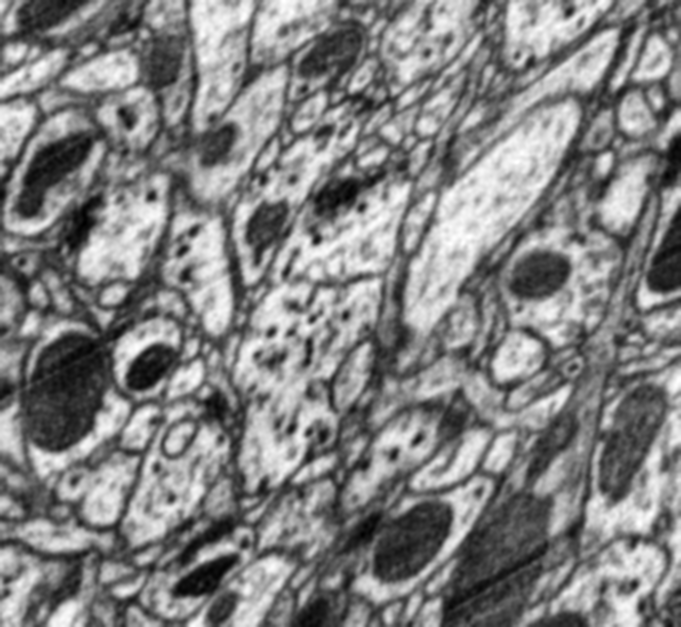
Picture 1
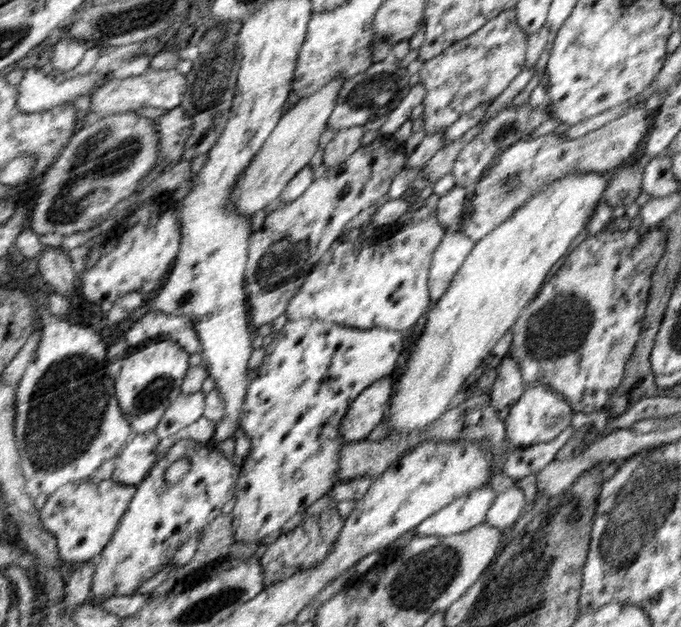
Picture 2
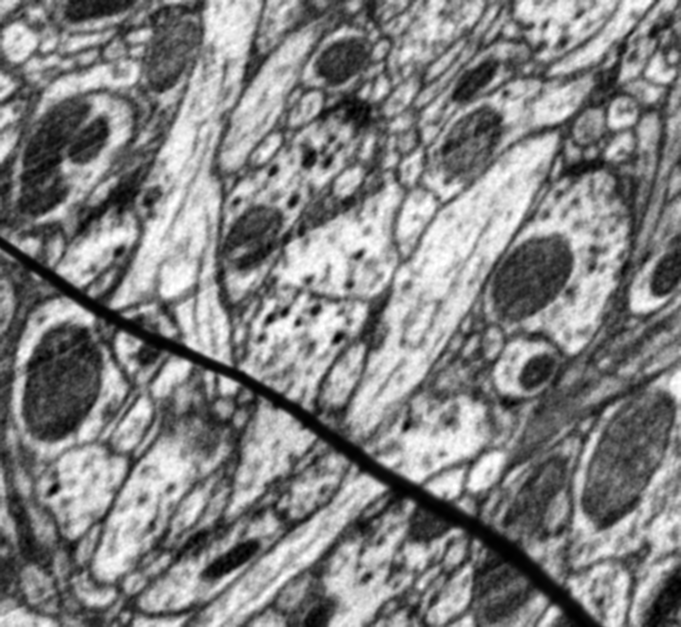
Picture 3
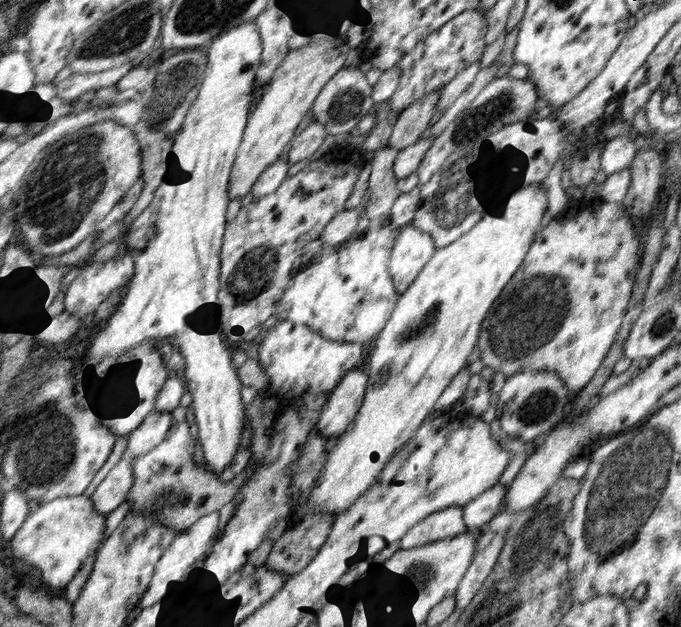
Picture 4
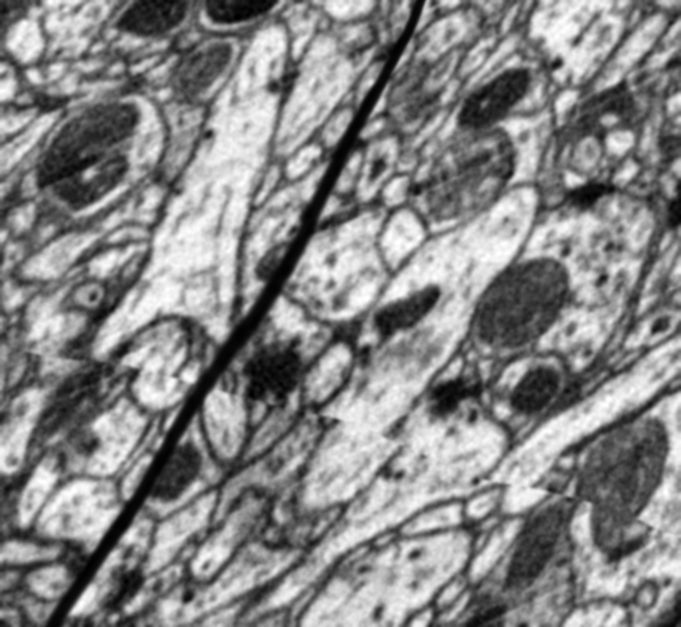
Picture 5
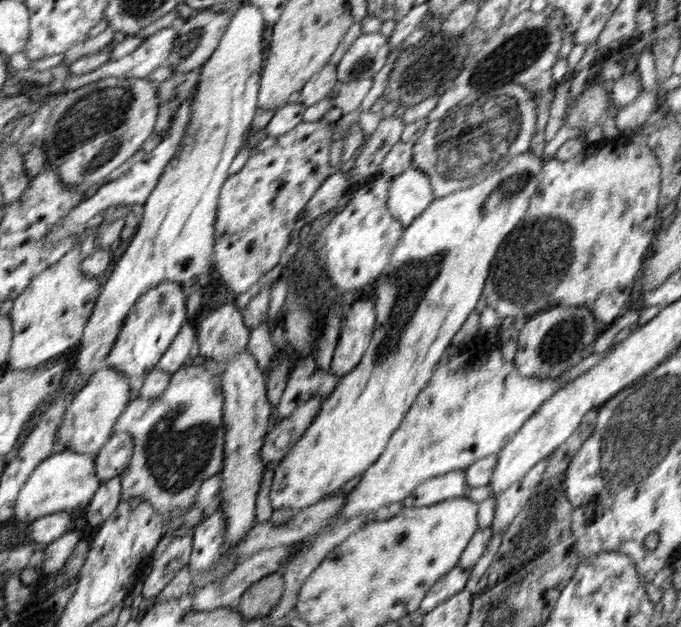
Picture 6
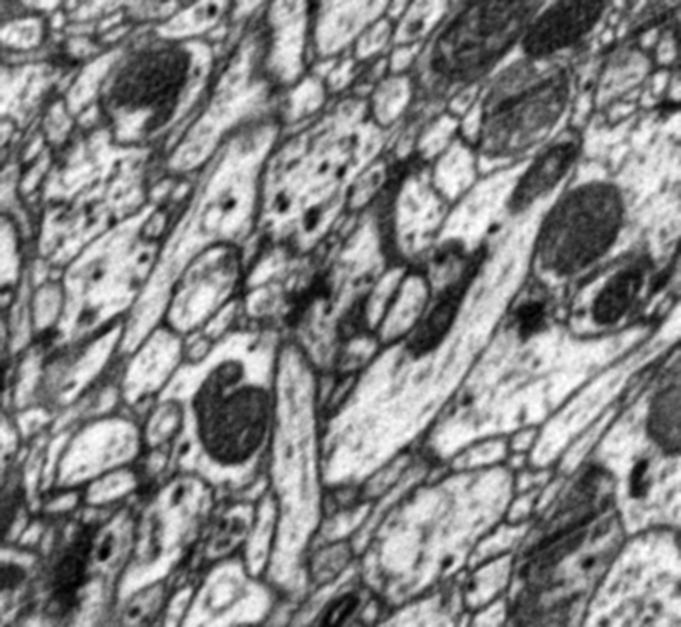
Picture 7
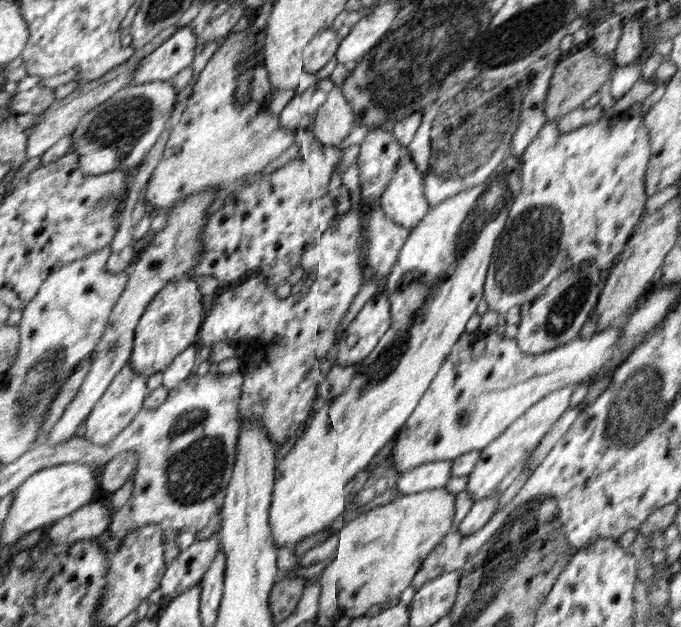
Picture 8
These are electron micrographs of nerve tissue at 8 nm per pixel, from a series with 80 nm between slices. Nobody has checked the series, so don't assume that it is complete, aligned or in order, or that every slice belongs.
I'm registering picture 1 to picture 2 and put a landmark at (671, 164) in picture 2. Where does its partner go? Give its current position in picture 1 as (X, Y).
(640, 89)

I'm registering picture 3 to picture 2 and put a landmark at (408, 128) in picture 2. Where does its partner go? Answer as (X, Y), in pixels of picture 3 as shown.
(369, 90)

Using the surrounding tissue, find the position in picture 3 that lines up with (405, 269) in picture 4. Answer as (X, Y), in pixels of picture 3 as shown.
(406, 230)

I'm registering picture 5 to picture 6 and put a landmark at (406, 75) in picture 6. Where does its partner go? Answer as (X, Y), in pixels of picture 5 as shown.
(403, 100)

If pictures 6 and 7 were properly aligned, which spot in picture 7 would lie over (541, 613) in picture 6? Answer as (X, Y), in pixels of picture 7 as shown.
(587, 579)

